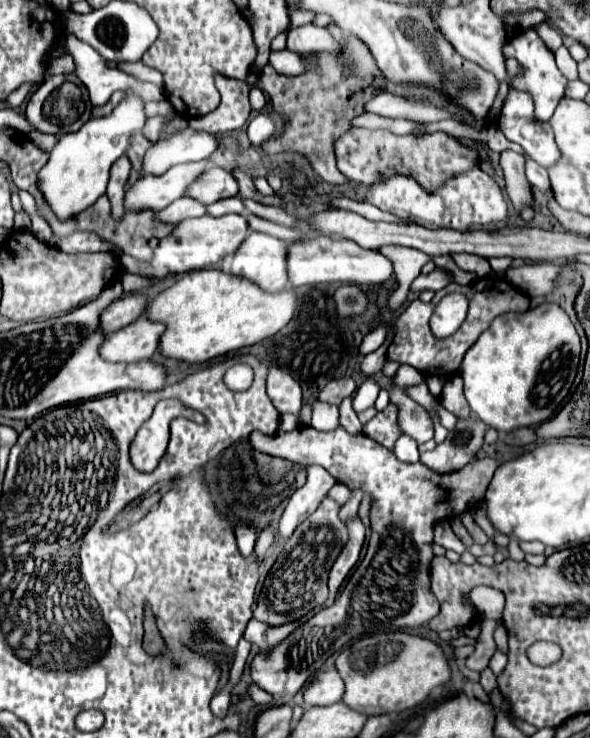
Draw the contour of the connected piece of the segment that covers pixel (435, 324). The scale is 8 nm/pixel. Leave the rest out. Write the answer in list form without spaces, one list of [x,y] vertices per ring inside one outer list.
[[[460,293],[446,295],[434,309],[430,319],[432,333],[438,339],[454,335],[467,316],[468,300]]]

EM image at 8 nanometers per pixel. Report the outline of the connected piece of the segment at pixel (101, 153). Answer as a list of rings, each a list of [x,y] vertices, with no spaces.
[[[126,89],[124,99],[114,107],[110,115],[92,117],[88,123],[84,123],[84,127],[80,127],[80,131],[62,135],[58,139],[48,163],[40,169],[40,191],[44,191],[44,197],[60,219],[74,217],[76,213],[94,205],[96,199],[106,193],[110,167],[128,153],[132,137],[142,131],[148,119],[144,105],[146,101],[140,95],[136,95],[132,89]]]

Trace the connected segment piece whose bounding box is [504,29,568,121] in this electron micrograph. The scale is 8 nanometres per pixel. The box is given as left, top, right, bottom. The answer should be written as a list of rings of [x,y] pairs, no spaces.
[[[522,29],[522,31],[516,31],[516,35],[508,41],[508,47],[504,47],[504,55],[518,59],[522,71],[520,71],[520,75],[516,75],[512,79],[514,87],[532,93],[534,107],[536,107],[536,117],[540,121],[548,121],[552,117],[556,105],[564,97],[566,83],[568,83],[568,79],[560,73],[560,69],[554,63],[554,53],[544,45],[544,41],[536,33],[536,29]]]

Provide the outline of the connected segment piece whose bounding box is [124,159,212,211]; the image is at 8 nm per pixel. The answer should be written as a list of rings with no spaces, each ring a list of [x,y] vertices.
[[[204,159],[198,163],[176,165],[162,175],[144,175],[126,189],[124,207],[128,211],[162,211],[172,201],[180,199],[186,193],[186,189],[198,179],[198,175],[210,169],[210,165],[212,163]]]

